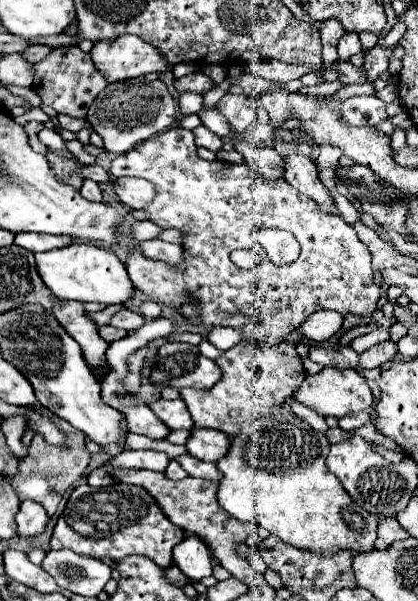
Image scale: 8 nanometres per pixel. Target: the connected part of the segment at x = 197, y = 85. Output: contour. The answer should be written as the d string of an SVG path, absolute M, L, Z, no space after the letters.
M196 71L175 80L175 88L177 88L177 92L179 92L179 94L184 91L190 91L202 95L213 87L213 81L201 71Z

